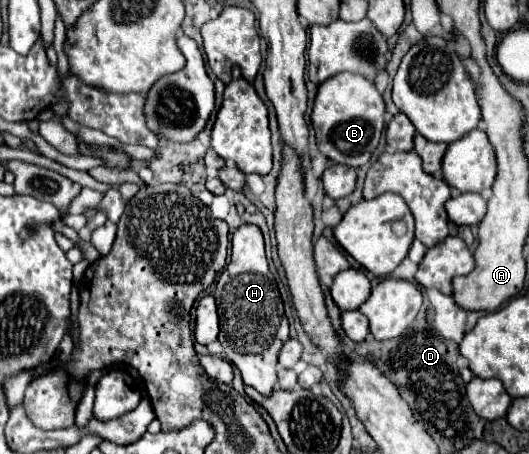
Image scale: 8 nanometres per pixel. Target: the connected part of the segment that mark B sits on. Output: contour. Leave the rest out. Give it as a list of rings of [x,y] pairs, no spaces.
[[[340,72],[340,76],[330,76],[320,84],[310,120],[316,130],[318,148],[324,156],[338,164],[360,168],[370,160],[380,142],[384,130],[384,100],[372,80],[352,72]]]

